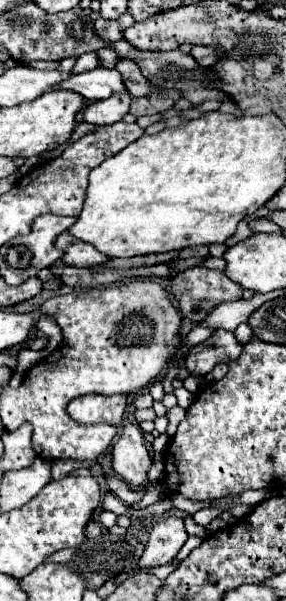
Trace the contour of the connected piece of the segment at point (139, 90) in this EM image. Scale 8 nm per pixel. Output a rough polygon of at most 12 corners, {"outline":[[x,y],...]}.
{"outline":[[119,58],[121,72],[131,96],[147,96],[153,86],[133,60]]}

